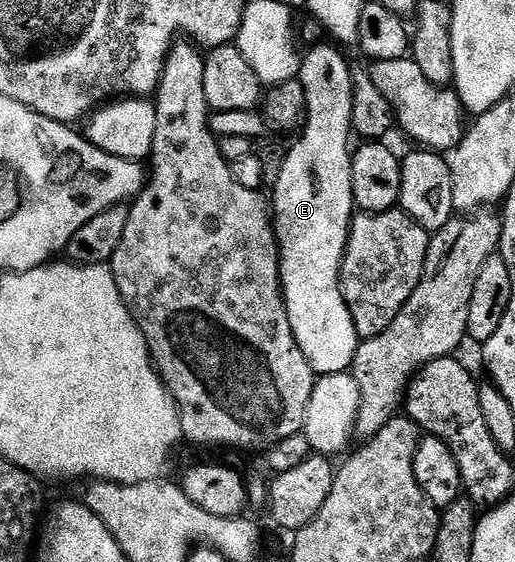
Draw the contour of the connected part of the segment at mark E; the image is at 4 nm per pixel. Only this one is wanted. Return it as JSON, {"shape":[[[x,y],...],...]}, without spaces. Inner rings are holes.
{"shape":[[[321,45],[304,51],[301,59],[299,81],[305,94],[301,142],[288,147],[283,172],[271,190],[281,255],[281,293],[285,295],[291,332],[295,332],[299,348],[317,376],[346,373],[359,345],[355,320],[351,320],[341,291],[341,261],[355,213],[349,146],[353,129],[353,70],[336,45]]]}

